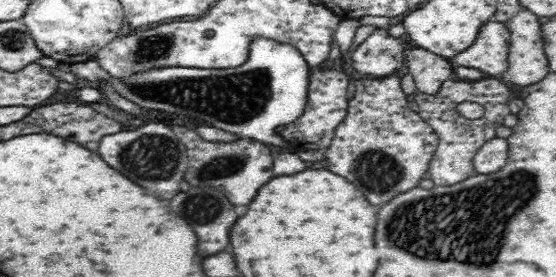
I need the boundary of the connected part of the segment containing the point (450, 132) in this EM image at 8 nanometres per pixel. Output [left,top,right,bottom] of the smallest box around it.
[414,77,511,186]

